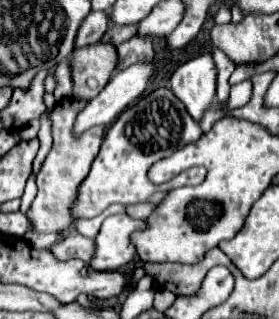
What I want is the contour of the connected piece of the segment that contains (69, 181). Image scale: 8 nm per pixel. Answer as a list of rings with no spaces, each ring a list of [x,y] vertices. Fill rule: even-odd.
[[[64,98],[60,100],[54,110],[50,110],[50,122],[52,122],[52,138],[54,138],[54,146],[52,152],[48,154],[48,158],[42,164],[42,170],[36,176],[36,184],[38,184],[38,194],[32,202],[32,208],[28,210],[28,220],[34,224],[34,232],[28,232],[24,238],[30,246],[42,250],[42,248],[50,248],[54,242],[60,240],[58,232],[68,228],[74,218],[68,218],[68,206],[72,204],[72,198],[76,196],[76,186],[80,186],[80,182],[88,176],[90,164],[96,158],[100,144],[102,144],[102,136],[104,136],[104,126],[94,126],[92,130],[86,130],[80,138],[72,138],[72,122],[76,120],[76,114],[86,106],[86,100],[78,100],[78,98]]]

